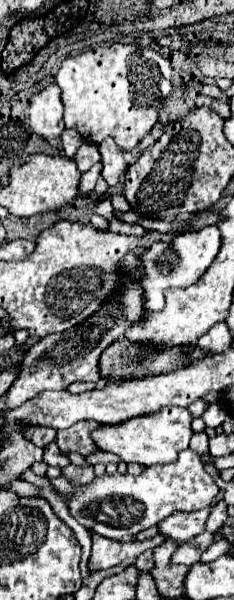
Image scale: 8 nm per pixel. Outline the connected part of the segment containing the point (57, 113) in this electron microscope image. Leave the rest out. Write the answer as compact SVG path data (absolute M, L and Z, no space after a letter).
M55 82L33 96L29 106L29 126L35 134L47 140L61 136L61 132L65 130L61 90Z

